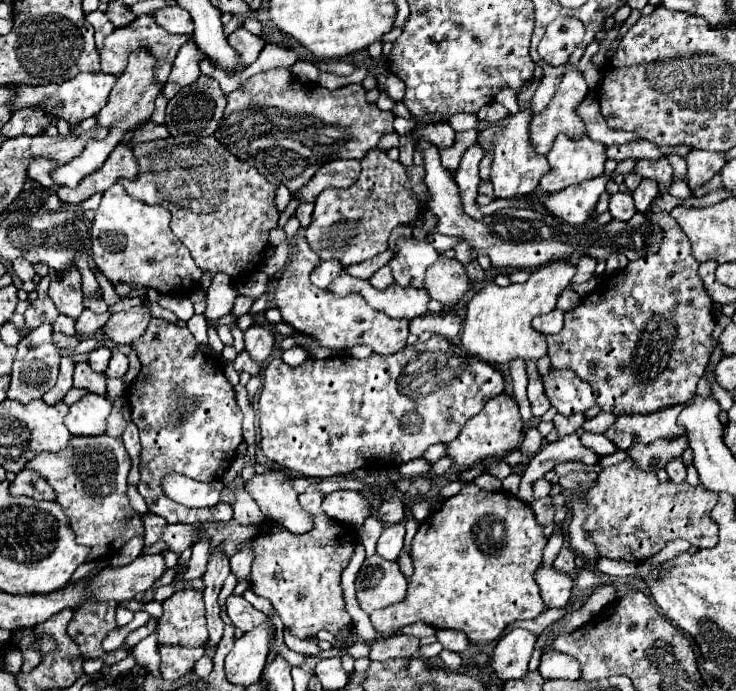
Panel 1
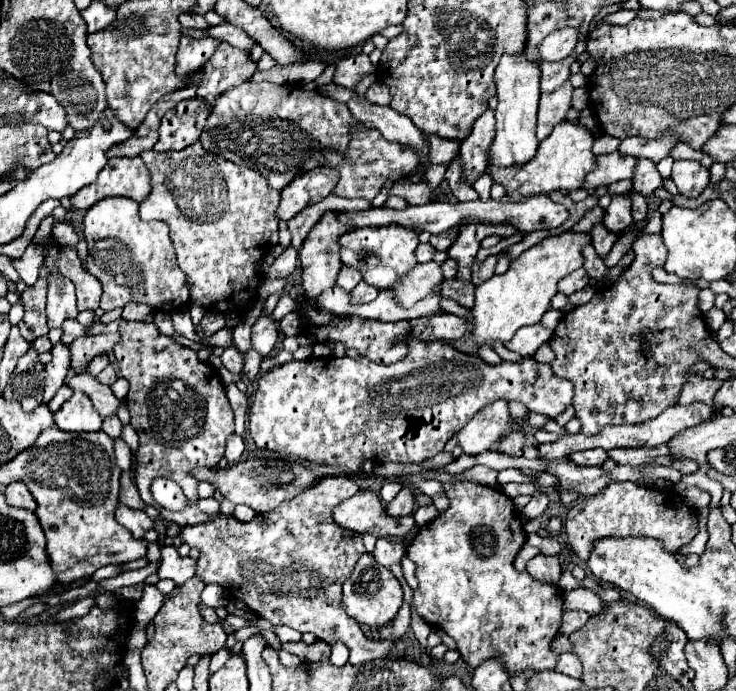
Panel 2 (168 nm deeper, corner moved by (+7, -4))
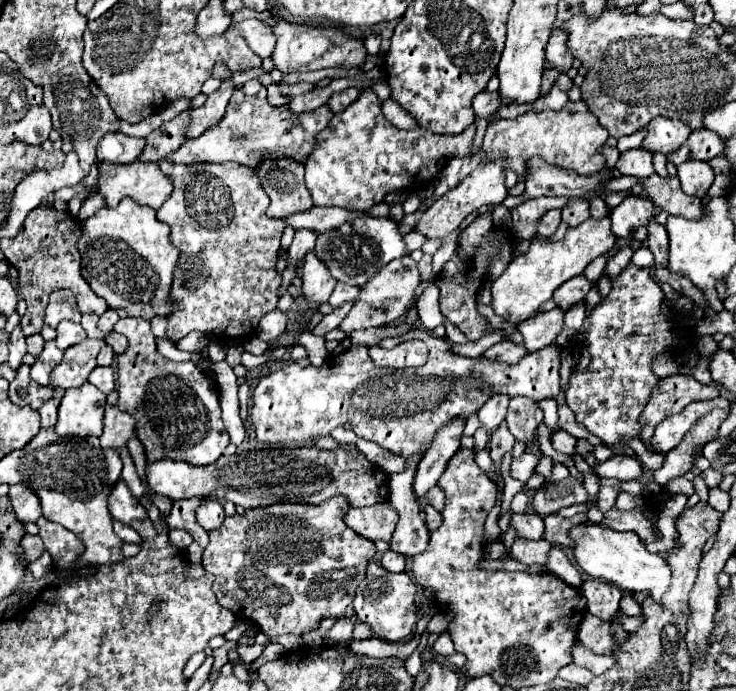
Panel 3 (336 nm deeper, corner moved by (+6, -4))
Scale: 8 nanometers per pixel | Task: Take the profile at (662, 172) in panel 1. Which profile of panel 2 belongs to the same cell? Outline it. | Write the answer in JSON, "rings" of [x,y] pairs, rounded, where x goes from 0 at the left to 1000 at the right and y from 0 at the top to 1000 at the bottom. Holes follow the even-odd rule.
{"rings":[[[840,219],[826,221],[826,224],[815,224],[815,227],[810,227],[807,247],[802,247],[791,274],[807,276],[815,268],[829,268],[842,259],[859,259],[861,239],[864,239],[864,227],[840,224]]]}

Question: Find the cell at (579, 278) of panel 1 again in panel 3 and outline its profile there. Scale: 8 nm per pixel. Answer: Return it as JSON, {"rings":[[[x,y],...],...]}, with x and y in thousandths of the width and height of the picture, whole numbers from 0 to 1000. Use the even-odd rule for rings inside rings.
{"rings":[[[795,398],[776,401],[770,410],[765,410],[765,412],[754,421],[751,433],[757,436],[757,441],[760,441],[762,447],[773,447],[776,441],[792,436],[795,427],[800,424],[800,418],[803,418],[803,410],[795,404]]]}

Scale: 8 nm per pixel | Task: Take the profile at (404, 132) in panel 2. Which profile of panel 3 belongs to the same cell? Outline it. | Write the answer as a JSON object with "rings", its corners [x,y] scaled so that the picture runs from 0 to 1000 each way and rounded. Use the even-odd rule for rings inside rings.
{"rings":[[[474,126],[474,129],[463,132],[463,135],[452,135],[444,152],[450,155],[450,161],[463,164],[463,161],[469,161],[480,146],[485,146],[488,135],[490,135],[490,129],[485,129],[485,126]]]}

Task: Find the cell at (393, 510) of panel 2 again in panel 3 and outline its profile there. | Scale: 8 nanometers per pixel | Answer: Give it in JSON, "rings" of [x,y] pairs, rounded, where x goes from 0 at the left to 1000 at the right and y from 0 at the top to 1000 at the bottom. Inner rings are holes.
{"rings":[[[632,606],[629,612],[613,612],[613,618],[602,618],[602,624],[591,630],[591,641],[586,641],[586,653],[580,653],[580,658],[575,658],[575,664],[567,673],[564,699],[561,699],[561,711],[567,722],[577,719],[577,713],[588,702],[594,702],[594,693],[602,687],[607,670],[624,650],[629,618],[632,618]]]}

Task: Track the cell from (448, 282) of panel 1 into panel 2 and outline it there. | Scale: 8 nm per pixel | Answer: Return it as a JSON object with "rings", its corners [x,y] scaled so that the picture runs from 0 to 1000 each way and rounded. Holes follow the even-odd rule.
{"rings":[[[590,378],[582,381],[568,381],[557,398],[546,398],[530,421],[535,424],[535,436],[546,444],[560,444],[565,436],[582,430],[587,424],[587,415],[601,410],[601,392],[598,384]]]}

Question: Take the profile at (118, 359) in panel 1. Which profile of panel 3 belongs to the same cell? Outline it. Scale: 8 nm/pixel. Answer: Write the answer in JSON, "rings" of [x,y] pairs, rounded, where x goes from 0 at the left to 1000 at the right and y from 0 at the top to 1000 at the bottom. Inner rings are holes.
{"rings":[[[129,531],[121,543],[121,554],[137,563],[143,572],[156,563],[156,540],[151,531]]]}

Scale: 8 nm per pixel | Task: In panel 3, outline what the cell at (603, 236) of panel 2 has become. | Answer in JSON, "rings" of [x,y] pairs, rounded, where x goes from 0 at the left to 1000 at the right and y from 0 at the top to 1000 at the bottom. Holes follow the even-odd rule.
{"rings":[[[806,285],[800,294],[803,294],[803,314],[817,317],[817,314],[827,311],[827,300],[822,297],[822,291],[817,285]]]}

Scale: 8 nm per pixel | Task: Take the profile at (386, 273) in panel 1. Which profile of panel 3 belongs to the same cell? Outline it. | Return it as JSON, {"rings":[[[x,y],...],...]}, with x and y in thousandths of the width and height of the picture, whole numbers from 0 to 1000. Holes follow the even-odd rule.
{"rings":[[[471,436],[471,438],[466,438],[463,444],[458,444],[458,447],[452,447],[450,453],[444,453],[444,456],[439,456],[439,462],[428,470],[428,476],[425,476],[425,482],[428,485],[442,485],[442,482],[447,482],[450,476],[455,476],[463,465],[466,465],[466,459],[474,453],[474,447],[480,444],[480,438],[482,436]]]}

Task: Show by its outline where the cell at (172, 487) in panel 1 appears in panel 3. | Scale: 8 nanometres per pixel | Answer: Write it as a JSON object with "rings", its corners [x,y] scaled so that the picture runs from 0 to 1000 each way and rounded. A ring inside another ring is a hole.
{"rings":[[[279,722],[268,737],[268,754],[281,768],[298,763],[303,757],[303,751],[306,751],[306,740],[303,740],[300,725],[295,725],[295,722]]]}

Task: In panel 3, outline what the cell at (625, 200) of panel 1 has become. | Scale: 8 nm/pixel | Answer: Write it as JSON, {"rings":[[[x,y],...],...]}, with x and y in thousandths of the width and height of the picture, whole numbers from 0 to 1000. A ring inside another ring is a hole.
{"rings":[[[852,282],[846,294],[830,302],[830,334],[836,343],[876,349],[879,323],[887,314],[887,294],[876,285]]]}

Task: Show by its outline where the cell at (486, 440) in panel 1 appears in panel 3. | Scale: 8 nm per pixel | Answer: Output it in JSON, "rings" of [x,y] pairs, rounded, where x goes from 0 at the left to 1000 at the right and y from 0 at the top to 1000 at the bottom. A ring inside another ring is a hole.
{"rings":[[[673,572],[667,580],[662,580],[651,592],[654,618],[659,618],[662,624],[673,624],[681,615],[681,609],[686,606],[686,601],[689,601],[689,586],[692,586],[689,572]]]}

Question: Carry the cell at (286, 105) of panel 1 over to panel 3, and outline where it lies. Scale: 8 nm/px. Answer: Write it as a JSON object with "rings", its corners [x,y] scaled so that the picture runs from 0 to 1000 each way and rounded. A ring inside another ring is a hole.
{"rings":[[[327,129],[317,135],[311,143],[308,161],[303,172],[281,187],[276,195],[265,201],[254,201],[238,224],[230,224],[227,233],[235,236],[265,236],[265,233],[281,233],[281,236],[327,236],[341,245],[352,242],[357,230],[379,230],[393,227],[404,236],[414,236],[417,224],[431,213],[431,192],[436,192],[452,169],[452,161],[444,152],[436,152],[417,164],[398,164],[390,152],[371,155],[360,140],[352,137],[333,137]]]}

